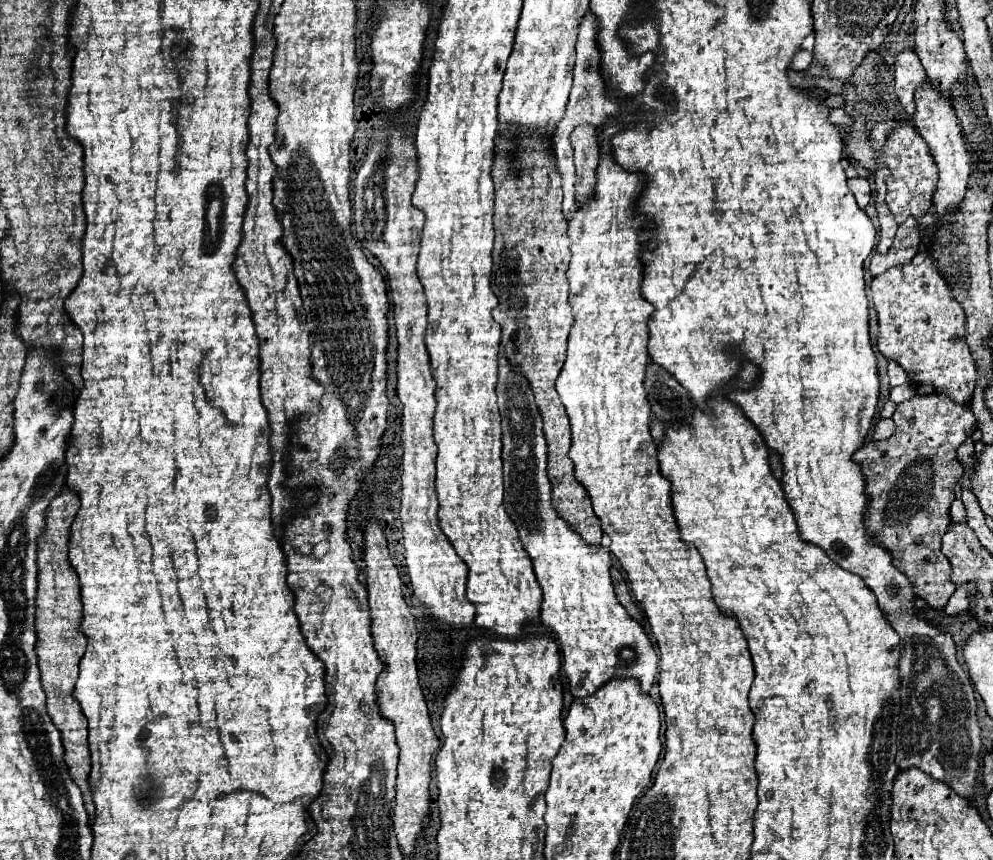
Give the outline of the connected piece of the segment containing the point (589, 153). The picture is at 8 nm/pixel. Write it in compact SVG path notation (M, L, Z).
M582 125L572 133L574 161L576 161L576 203L584 205L594 195L596 185L596 167L600 159L600 145L592 125Z

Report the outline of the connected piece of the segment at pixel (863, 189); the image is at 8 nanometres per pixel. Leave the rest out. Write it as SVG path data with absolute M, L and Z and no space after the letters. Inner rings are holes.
M856 177L856 179L848 179L848 187L854 193L854 197L858 201L858 207L860 209L866 209L866 205L870 203L870 197L872 197L870 195L872 193L870 183L866 179L862 179L862 177Z

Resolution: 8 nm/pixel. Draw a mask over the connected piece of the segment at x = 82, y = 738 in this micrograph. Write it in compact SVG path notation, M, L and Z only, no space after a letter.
M68 487L62 489L58 497L52 499L52 505L48 507L46 517L46 531L44 537L40 537L38 545L38 601L36 601L36 653L38 653L38 665L42 673L42 685L48 695L46 707L48 713L56 725L56 729L62 733L64 743L64 757L70 767L72 779L76 779L78 787L82 789L86 811L92 821L92 795L88 785L88 773L90 773L90 751L88 751L88 725L86 717L78 705L78 701L72 697L74 683L78 679L78 663L86 651L86 637L78 631L82 621L82 601L80 601L80 587L78 587L78 575L72 569L68 561L68 543L70 543L70 525L78 513L80 501L74 491L68 491Z

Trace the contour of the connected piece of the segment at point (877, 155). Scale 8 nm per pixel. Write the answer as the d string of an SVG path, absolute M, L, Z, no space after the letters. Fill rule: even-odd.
M832 109L830 113L830 121L834 125L844 127L844 131L848 133L848 141L844 147L844 157L854 163L854 165L862 165L864 169L876 171L878 167L888 167L890 169L890 177L886 179L886 203L896 219L896 223L904 223L908 217L920 219L922 215L928 213L928 209L932 207L932 195L936 191L936 183L938 183L938 169L936 163L928 151L926 141L918 135L918 131L914 129L914 125L908 119L902 119L896 123L896 127L892 129L892 133L886 137L886 143L882 145L882 149L876 149L870 145L868 141L868 133L866 133L866 121L862 117L850 117L846 115L846 111L842 109Z

